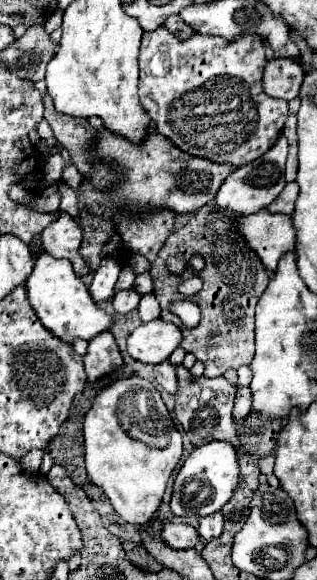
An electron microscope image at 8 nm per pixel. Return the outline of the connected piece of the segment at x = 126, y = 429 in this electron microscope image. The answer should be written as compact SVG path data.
M137 375L111 381L93 397L85 413L83 439L89 479L109 497L113 509L127 523L147 525L157 513L167 479L183 455L181 433L173 425L157 387Z

